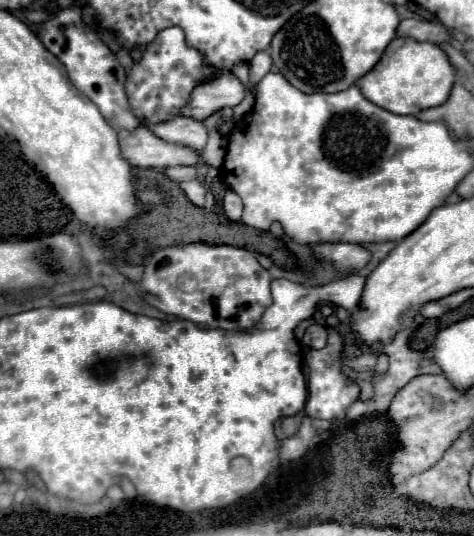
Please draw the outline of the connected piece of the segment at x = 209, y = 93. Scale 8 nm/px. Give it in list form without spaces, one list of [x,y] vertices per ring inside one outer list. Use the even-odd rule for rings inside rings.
[[[224,70],[214,80],[198,86],[192,92],[190,104],[182,110],[182,116],[190,116],[196,120],[206,120],[214,112],[230,106],[238,106],[246,96],[246,86],[230,72]]]

